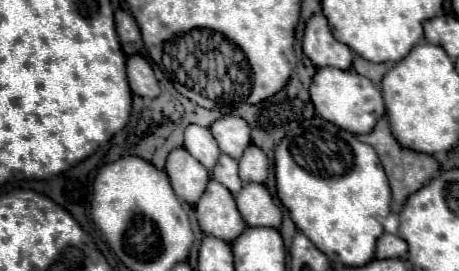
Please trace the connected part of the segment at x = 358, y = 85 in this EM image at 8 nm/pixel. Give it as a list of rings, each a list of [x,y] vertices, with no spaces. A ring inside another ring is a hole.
[[[320,68],[312,80],[310,98],[314,102],[316,112],[324,120],[330,120],[332,124],[338,124],[340,128],[346,128],[346,132],[354,132],[354,134],[372,132],[378,118],[382,118],[386,112],[380,90],[366,76],[360,76],[354,70]]]

